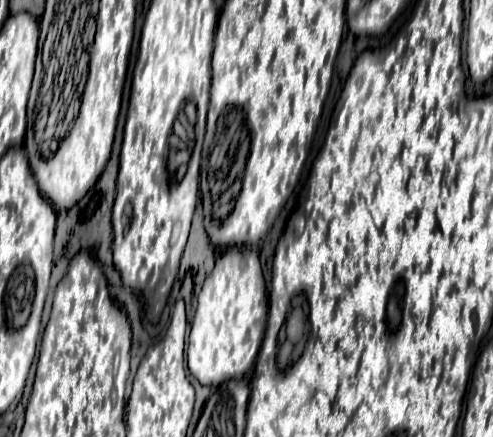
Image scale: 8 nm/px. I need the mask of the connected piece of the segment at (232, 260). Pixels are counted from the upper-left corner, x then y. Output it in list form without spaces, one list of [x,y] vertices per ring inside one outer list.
[[[227,249],[217,259],[199,295],[195,319],[191,323],[187,365],[201,385],[221,385],[229,379],[243,379],[255,365],[265,325],[267,291],[261,273],[259,255],[253,249]]]

